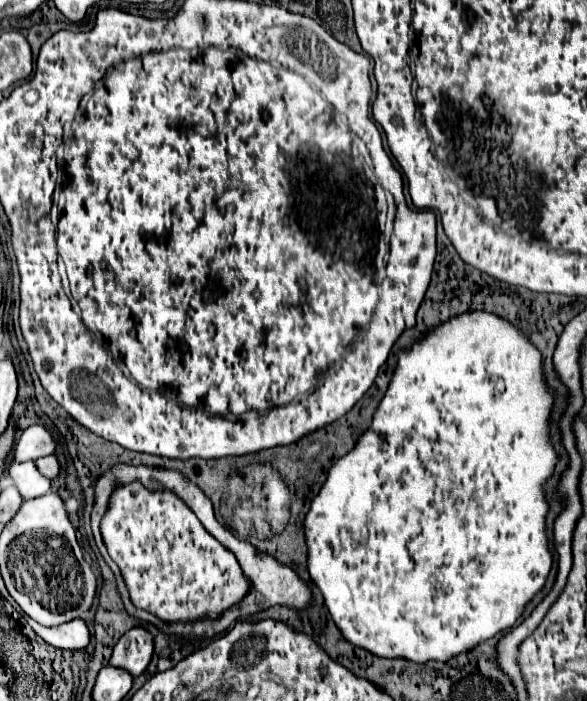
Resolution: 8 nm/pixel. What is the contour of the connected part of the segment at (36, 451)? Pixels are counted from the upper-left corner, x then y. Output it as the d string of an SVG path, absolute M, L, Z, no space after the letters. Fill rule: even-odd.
M33 424L23 430L21 438L15 442L13 448L13 460L25 462L25 460L37 460L41 456L49 456L55 452L55 438L41 426Z

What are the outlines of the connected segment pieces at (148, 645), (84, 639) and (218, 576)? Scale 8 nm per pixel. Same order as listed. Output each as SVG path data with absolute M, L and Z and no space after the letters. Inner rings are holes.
M133 626L129 632L121 636L117 646L113 648L111 666L125 668L133 676L145 672L153 658L153 636L143 626Z
M81 618L69 622L69 624L61 624L57 628L45 628L37 622L31 620L31 626L33 630L51 646L55 648L61 648L61 650L85 650L91 642L91 630L89 630L89 624Z
M139 482L121 486L115 490L109 510L101 520L101 534L109 556L121 568L133 604L165 622L187 622L201 616L217 618L223 610L241 602L249 590L249 580L245 580L235 556L205 532L197 516L193 516L189 506L177 500L173 492L149 492Z

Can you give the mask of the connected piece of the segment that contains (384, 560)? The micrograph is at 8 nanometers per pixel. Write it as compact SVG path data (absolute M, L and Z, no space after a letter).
M475 310L451 316L449 320L431 328L427 336L411 344L409 350L399 350L397 366L369 428L357 438L353 450L349 450L345 456L337 458L333 466L329 466L327 480L323 482L319 494L311 500L309 512L303 522L309 548L307 570L311 582L319 588L333 622L337 624L337 628L341 628L341 634L347 636L353 646L363 648L377 658L403 658L417 664L427 664L431 660L449 662L459 654L479 646L483 640L489 640L495 634L511 628L523 616L525 606L531 602L531 598L545 588L547 576L553 566L553 552L549 550L545 532L549 504L545 501L543 489L543 484L553 474L558 459L558 454L549 441L548 420L553 408L555 394L547 384L541 352L521 328L497 314Z

